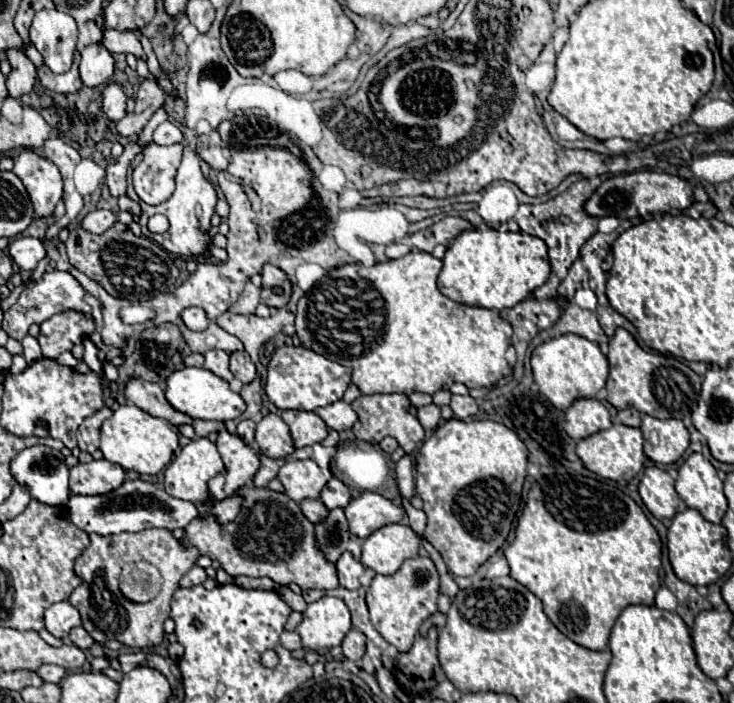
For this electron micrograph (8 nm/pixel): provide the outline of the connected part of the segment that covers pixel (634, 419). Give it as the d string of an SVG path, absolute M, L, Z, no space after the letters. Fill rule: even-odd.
M632 407L618 411L618 415L614 417L614 423L622 423L622 425L630 425L630 427L640 427L640 413Z

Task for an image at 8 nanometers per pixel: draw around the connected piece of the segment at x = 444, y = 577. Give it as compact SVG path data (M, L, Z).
M424 543L424 547L426 547L426 551L430 553L430 557L432 557L432 561L434 561L436 569L438 569L438 573L440 573L440 581L442 581L440 591L442 591L444 595L448 595L448 597L454 597L454 595L458 593L458 585L454 583L454 579L452 579L452 575L448 573L448 569L446 569L444 561L440 559L440 553L438 553L436 549L432 549L432 545L430 545L430 543Z

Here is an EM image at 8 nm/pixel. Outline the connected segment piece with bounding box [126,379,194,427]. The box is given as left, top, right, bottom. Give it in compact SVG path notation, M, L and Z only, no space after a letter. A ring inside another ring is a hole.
M130 379L126 385L126 399L136 403L146 413L160 417L160 419L166 419L174 427L194 423L192 417L188 417L188 415L176 411L172 405L168 405L168 401L164 397L164 387L158 383L148 383L142 379Z

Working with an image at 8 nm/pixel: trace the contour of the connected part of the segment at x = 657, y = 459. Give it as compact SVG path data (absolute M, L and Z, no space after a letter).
M642 415L642 433L649 437L651 432L658 431L660 443L652 445L647 440L644 442L643 451L654 463L670 465L676 463L684 451L690 447L690 433L678 419L654 419L650 415Z

